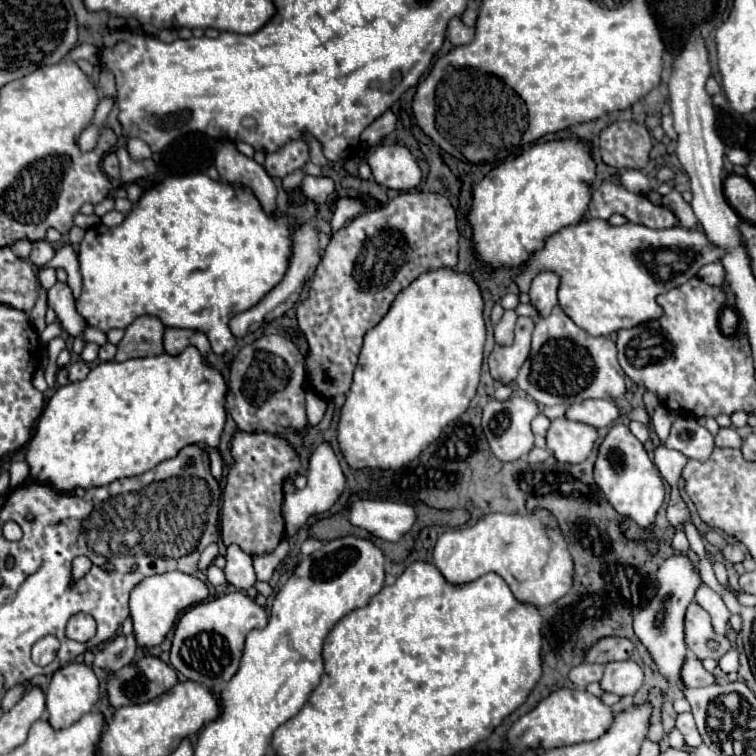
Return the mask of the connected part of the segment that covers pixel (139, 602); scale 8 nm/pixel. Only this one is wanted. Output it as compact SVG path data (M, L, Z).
M166 572L142 580L130 592L130 618L134 624L134 638L138 648L152 648L162 644L166 634L172 630L178 614L188 606L202 602L206 596L208 586L198 576L186 576L182 572Z

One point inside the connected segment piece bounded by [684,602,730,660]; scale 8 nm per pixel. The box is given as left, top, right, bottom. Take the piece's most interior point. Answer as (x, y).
(698, 627)

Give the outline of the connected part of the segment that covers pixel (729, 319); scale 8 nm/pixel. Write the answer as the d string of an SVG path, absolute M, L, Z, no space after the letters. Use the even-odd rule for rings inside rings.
M726 306L726 308L720 312L720 330L722 330L722 334L734 336L736 330L738 330L738 322L740 322L740 318L738 318L738 314L736 314L734 308L728 308L728 306Z

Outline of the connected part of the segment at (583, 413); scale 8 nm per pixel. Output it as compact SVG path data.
M600 398L600 400L584 400L578 404L572 404L566 416L570 420L586 422L594 428L604 428L604 426L612 426L620 418L620 410L614 400Z

